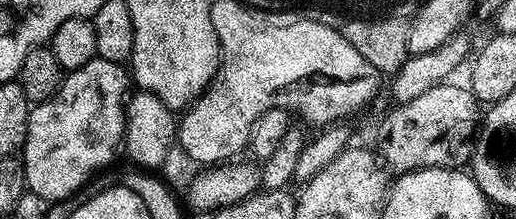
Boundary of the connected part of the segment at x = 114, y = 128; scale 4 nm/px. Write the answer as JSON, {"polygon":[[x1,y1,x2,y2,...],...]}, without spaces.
{"polygon":[[98,57,91,59,87,64,72,70,54,96,32,106,27,140,21,152,28,192,46,201,67,199,75,192,84,190,91,175,97,174,102,167,107,167,114,161,115,150,120,150,124,142,124,106,129,95,129,75,122,69,124,68,113,60]]}

